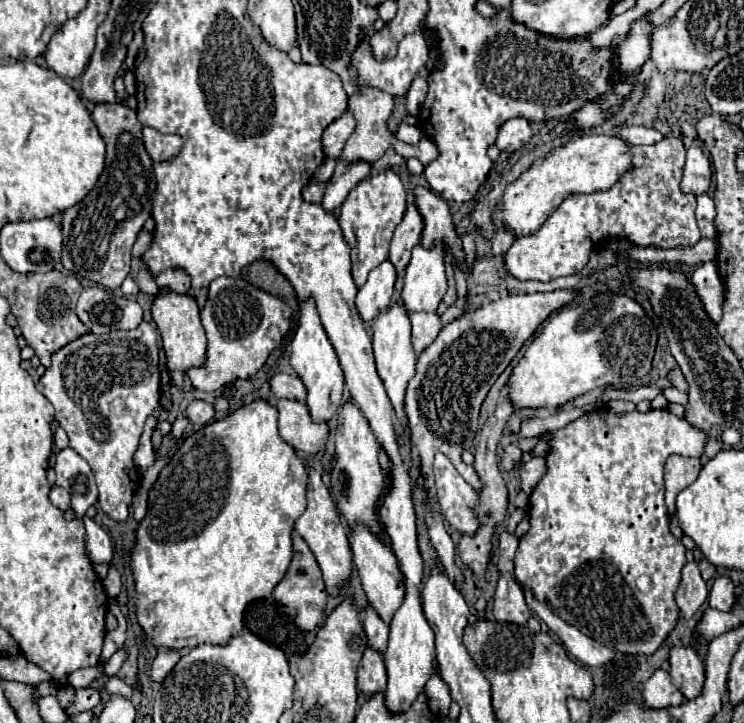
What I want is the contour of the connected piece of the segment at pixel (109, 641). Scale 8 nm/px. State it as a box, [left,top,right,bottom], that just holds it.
[98,598,127,665]

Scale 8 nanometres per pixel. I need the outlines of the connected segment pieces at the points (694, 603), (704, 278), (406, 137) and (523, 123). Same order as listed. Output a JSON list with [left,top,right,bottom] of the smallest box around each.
[[675,561,709,619],[693,261,723,323],[395,123,421,143],[495,117,531,151]]

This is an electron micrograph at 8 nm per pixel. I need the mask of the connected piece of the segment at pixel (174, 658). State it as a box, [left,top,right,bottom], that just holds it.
[151,649,183,681]

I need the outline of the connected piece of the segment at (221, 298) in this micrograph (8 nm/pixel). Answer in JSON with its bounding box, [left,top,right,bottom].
[187,277,291,393]

